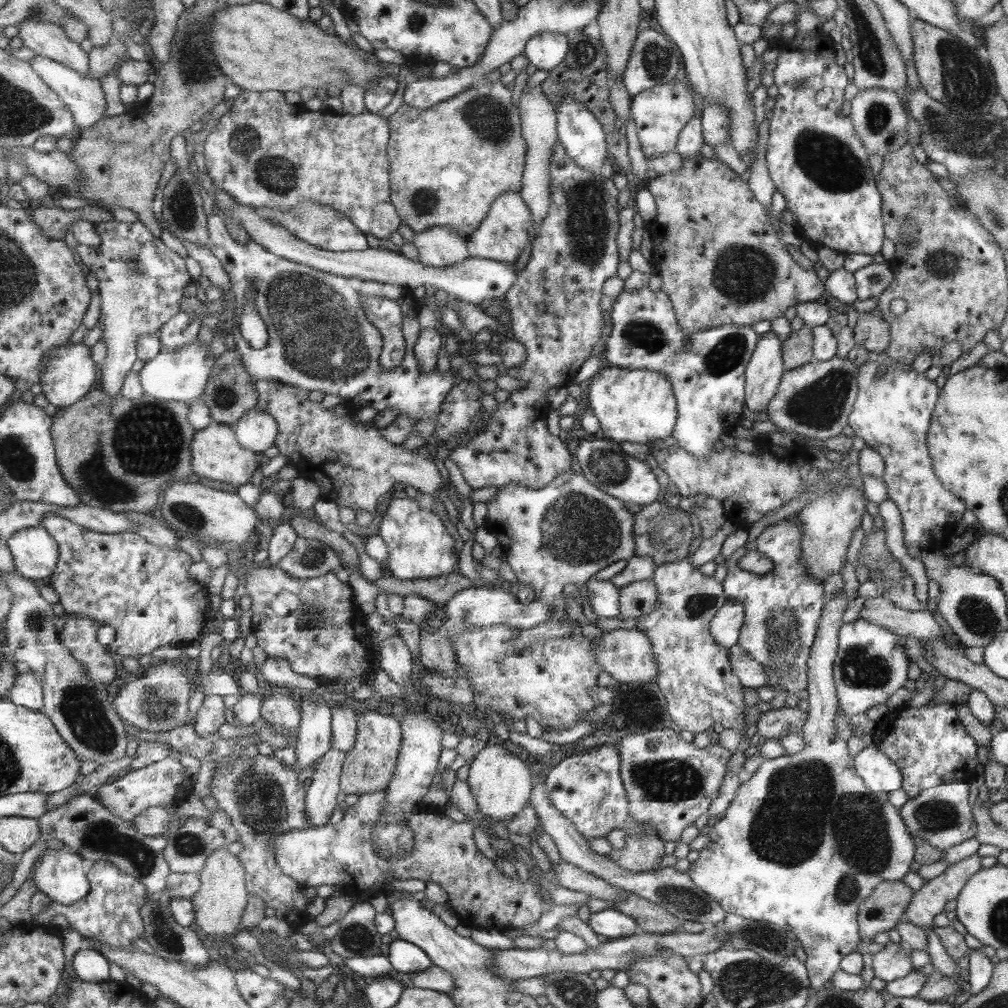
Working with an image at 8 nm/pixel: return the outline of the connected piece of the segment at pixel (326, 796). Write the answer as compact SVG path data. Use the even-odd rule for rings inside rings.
M332 748L314 770L306 799L308 819L313 827L331 822L335 808L339 806L339 793L344 772L346 752Z

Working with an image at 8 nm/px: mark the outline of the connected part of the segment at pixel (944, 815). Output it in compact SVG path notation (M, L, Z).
M953 781L921 791L915 798L907 799L899 808L900 816L909 834L923 839L933 848L942 851L975 836L975 822L967 802L967 783Z

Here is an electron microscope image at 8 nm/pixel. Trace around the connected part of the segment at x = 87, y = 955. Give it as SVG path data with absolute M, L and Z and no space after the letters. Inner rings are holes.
M89 946L80 949L73 957L72 966L76 978L87 983L103 983L109 979L109 959L105 955Z

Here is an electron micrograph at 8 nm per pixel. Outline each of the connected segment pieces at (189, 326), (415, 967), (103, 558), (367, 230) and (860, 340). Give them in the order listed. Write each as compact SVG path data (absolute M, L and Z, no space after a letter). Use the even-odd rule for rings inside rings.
M183 310L176 314L160 330L160 337L166 350L181 350L188 344L196 342L201 332L201 325L199 316L185 313Z
M401 938L389 944L388 956L394 969L402 973L421 973L434 966L422 948Z
M49 513L41 526L52 534L60 546L61 558L56 571L50 577L50 585L58 594L65 614L96 620L101 626L113 627L116 638L109 646L109 652L113 656L118 659L127 656L138 658L155 652L161 646L191 644L207 633L212 612L211 594L203 583L189 576L194 564L191 554L159 548L134 532L94 532L57 513Z
M242 91L208 135L204 156L213 184L226 190L241 205L259 209L317 248L360 251L369 248L365 234L388 239L402 224L392 201L392 165L388 158L391 136L388 118L376 113L338 115L325 109L309 111L302 103L287 104L285 94L278 91Z
M861 313L852 328L854 344L869 353L883 353L891 342L888 321L879 313Z

